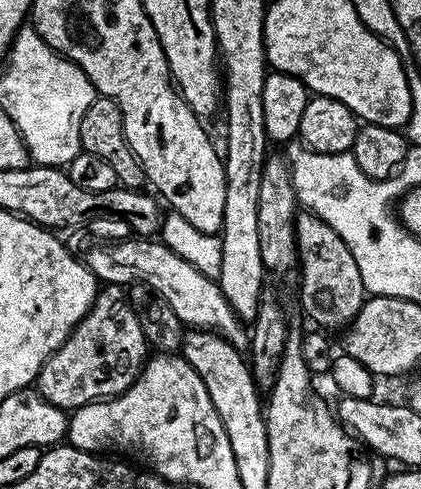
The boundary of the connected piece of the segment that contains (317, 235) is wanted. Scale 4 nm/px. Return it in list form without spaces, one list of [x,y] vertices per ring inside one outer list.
[[[298,213],[297,257],[301,274],[301,306],[306,316],[313,324],[329,332],[334,332],[340,326],[340,330],[348,327],[363,308],[367,293],[355,257],[343,237],[318,214]]]

